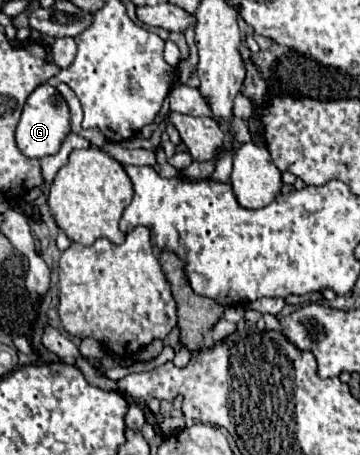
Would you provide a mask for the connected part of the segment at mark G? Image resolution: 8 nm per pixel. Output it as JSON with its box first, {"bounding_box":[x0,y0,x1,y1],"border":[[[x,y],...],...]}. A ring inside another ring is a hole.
{"bounding_box":[16,84,70,158],"border":[[[50,84],[38,86],[28,96],[20,122],[18,122],[18,128],[16,128],[18,148],[28,158],[42,158],[48,154],[56,154],[56,150],[60,148],[60,142],[64,140],[64,134],[68,134],[68,132],[70,132],[70,112],[68,112],[66,100],[54,86],[50,86]]]}

